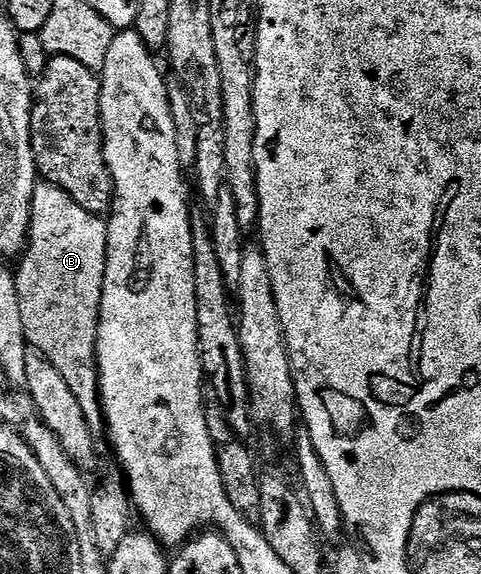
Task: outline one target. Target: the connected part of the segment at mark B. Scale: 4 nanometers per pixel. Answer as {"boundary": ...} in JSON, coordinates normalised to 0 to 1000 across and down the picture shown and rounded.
{"boundary":[[[75,321],[73,338],[64,348],[60,425],[46,449],[48,463],[35,469],[35,488],[44,505],[40,526],[58,596],[79,613],[91,615],[110,632],[110,639],[119,639],[119,646],[127,646],[160,702],[168,702],[168,716],[191,751],[212,749],[218,740],[206,681],[202,596],[206,538],[212,535],[214,488],[222,465],[222,394],[225,387],[212,376],[177,368],[135,331],[121,329],[116,322]]]}

